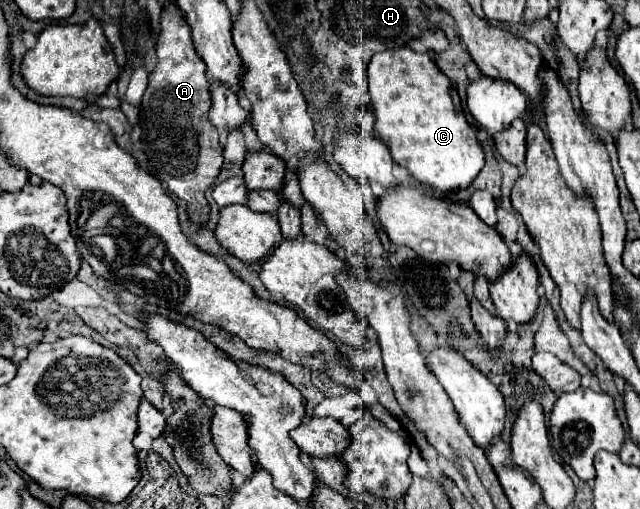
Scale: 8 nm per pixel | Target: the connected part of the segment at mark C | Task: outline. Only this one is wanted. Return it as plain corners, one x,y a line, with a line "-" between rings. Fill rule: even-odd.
410,48
384,50
372,56
368,64
368,91
372,114
376,118
374,128
388,146
396,164
404,166
416,180
428,184
440,192
454,192
468,188
484,166
484,152
476,138
476,132
466,122
464,110
456,98
452,98
452,82
428,54
414,52

